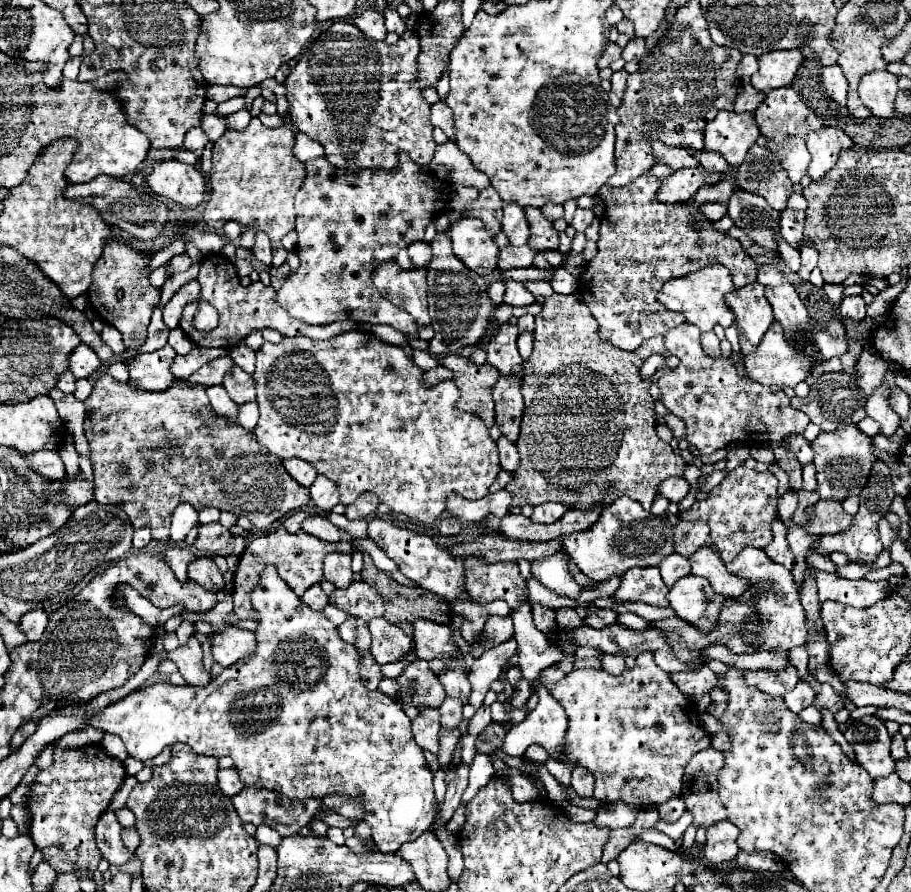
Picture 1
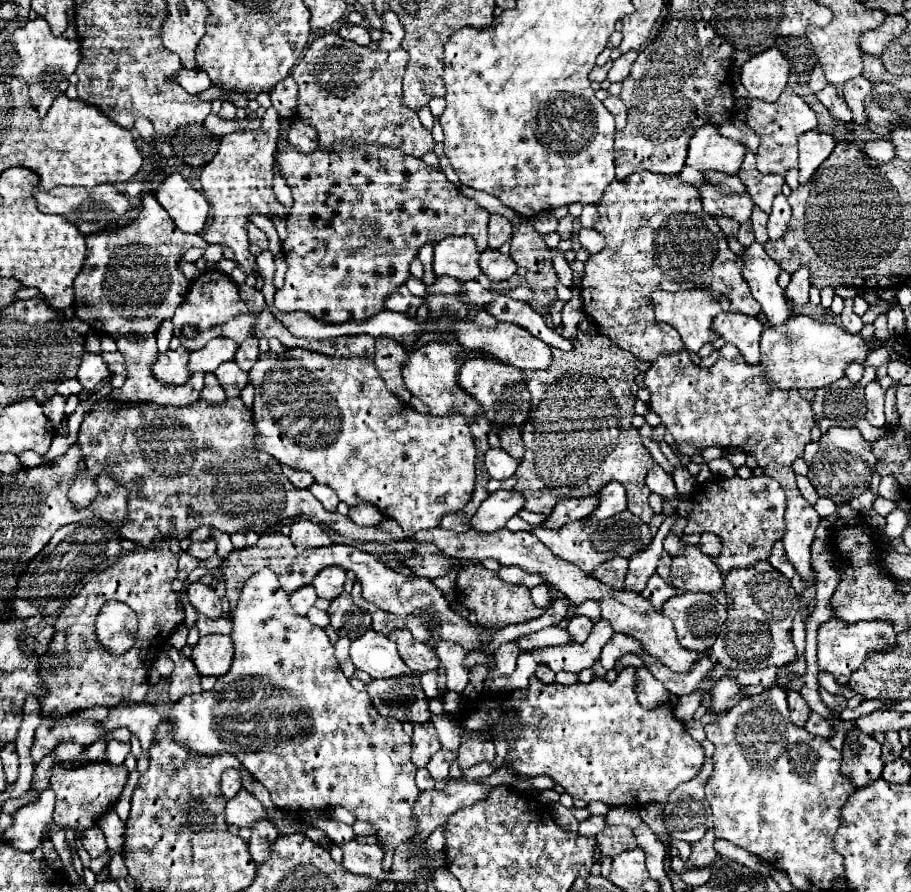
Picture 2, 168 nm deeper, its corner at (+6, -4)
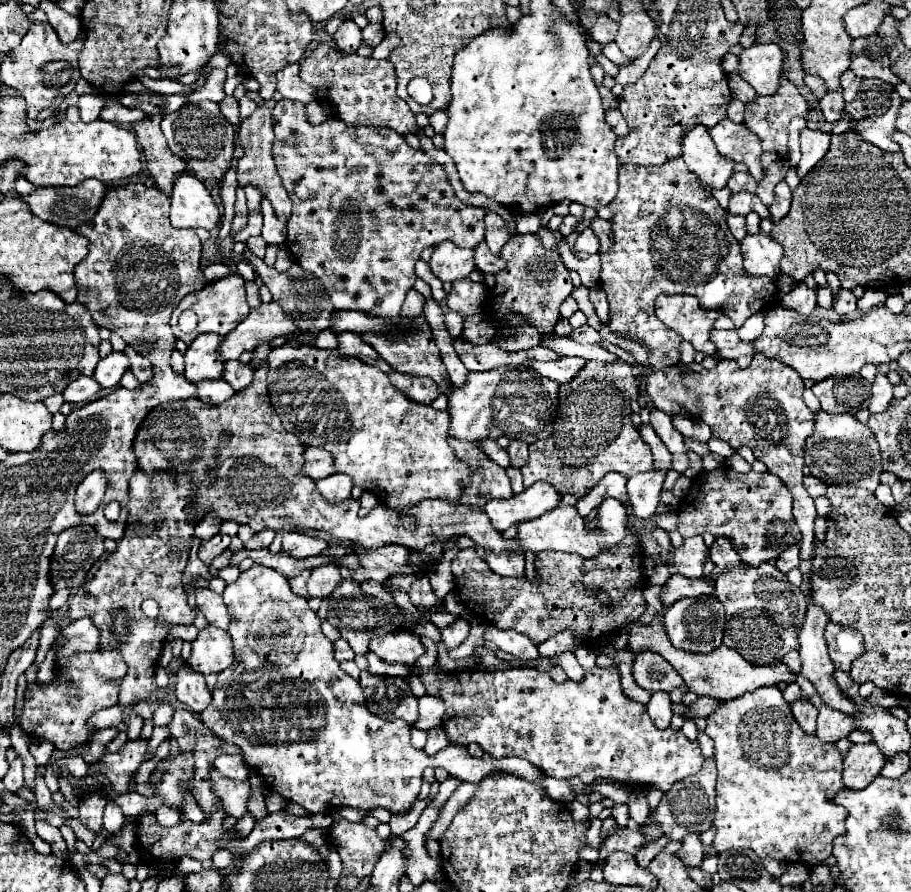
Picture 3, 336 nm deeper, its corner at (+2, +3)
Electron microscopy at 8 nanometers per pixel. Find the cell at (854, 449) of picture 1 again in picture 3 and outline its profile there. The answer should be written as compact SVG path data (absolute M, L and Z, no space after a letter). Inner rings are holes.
M817 411L813 421L813 435L805 441L805 463L809 465L811 475L821 479L825 485L855 485L875 491L879 485L881 455L871 429L849 413L829 415L825 411Z

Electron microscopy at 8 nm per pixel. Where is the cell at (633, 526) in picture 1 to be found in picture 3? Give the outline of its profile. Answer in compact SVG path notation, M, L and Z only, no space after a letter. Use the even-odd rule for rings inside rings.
M607 497L601 505L599 505L599 527L593 531L585 529L585 521L583 517L577 513L577 509L573 505L557 505L555 509L543 513L541 517L535 517L531 521L523 521L517 527L517 535L515 539L521 541L525 551L533 551L533 553L541 553L541 551L563 551L563 553L577 553L581 557L595 557L599 551L611 549L613 545L617 545L625 535L627 535L627 511L621 505L621 501L615 501L611 497Z

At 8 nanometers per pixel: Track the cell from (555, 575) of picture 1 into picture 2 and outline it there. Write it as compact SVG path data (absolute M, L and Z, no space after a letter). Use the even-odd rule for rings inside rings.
M501 566L499 576L501 576L505 582L523 584L523 586L527 586L527 588L535 588L535 586L543 584L543 578L541 578L541 576L531 576L531 572L523 572L523 568L515 568L515 566Z

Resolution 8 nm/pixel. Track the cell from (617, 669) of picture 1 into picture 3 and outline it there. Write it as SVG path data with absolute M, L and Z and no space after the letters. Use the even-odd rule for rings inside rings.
M654 692L653 699L650 699L646 708L657 729L667 729L669 727L673 711L671 711L671 699L669 699L667 692Z

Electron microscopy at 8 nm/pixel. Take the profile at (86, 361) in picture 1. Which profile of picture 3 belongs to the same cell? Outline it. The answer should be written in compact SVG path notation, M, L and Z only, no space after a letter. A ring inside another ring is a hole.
M113 351L97 363L95 379L99 381L101 387L117 387L123 373L129 371L129 367L131 367L131 363L129 363L127 355Z

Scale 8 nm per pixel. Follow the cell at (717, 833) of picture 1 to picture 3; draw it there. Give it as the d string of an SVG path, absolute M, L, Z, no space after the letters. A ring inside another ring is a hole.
M687 835L681 841L681 849L675 853L687 867L701 867L701 861L705 857L705 847L699 841L699 835Z

